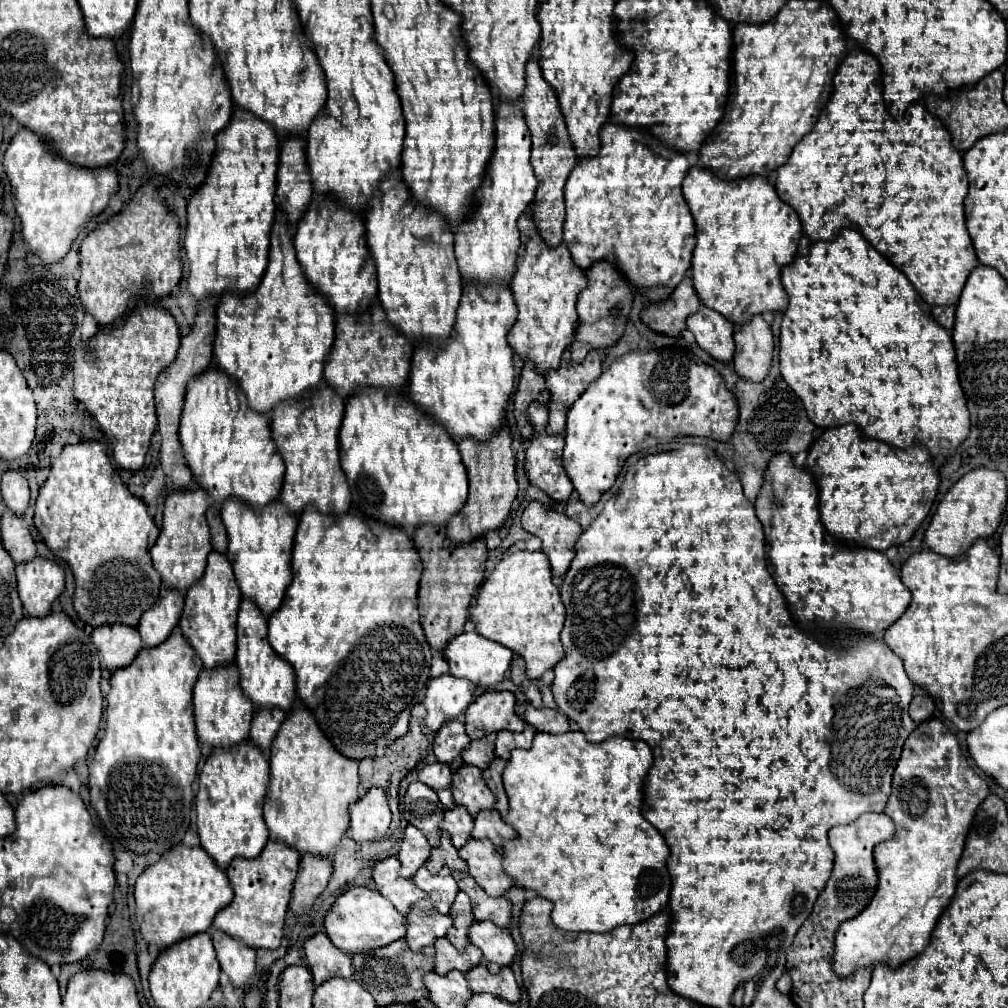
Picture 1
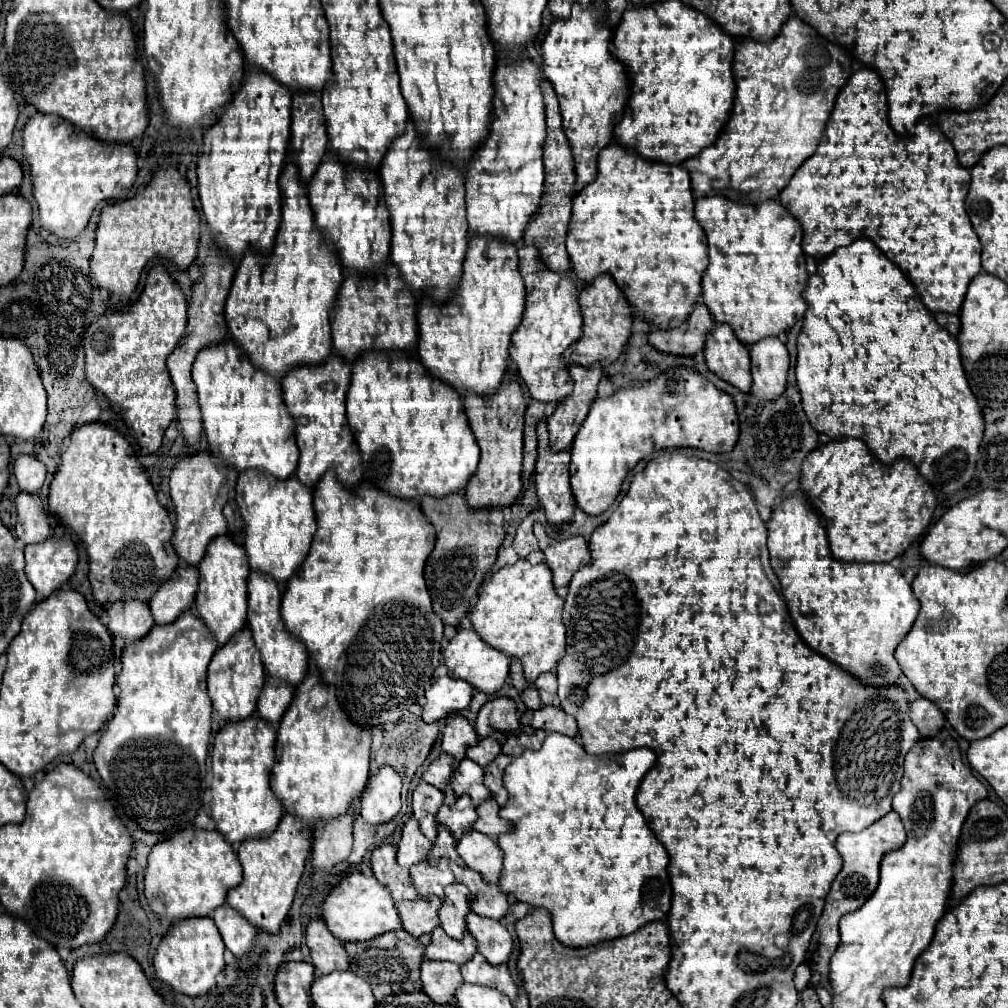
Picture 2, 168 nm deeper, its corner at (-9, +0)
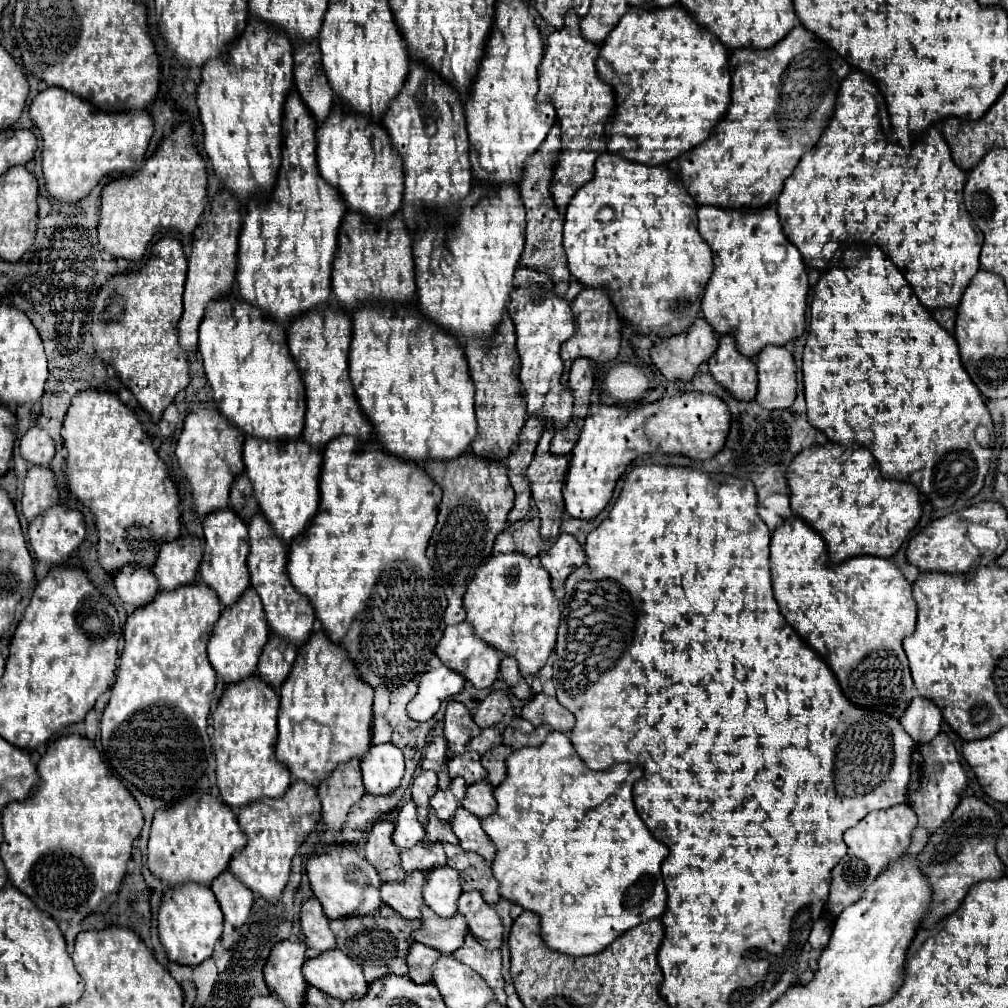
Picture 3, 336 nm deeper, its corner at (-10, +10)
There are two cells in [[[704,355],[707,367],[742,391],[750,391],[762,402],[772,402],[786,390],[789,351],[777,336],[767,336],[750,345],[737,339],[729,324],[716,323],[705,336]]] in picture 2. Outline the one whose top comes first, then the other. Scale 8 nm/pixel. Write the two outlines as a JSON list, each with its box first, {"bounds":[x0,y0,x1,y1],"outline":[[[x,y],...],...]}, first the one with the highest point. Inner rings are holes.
[{"bounds":[704,323,752,391],"outline":[[[716,323],[705,336],[704,355],[707,367],[742,391],[750,391],[752,377],[748,345],[735,336],[729,324]]]},{"bounds":[748,336,789,402],"outline":[[[777,336],[748,345],[752,385],[750,392],[762,402],[772,402],[786,390],[789,351]]]}]

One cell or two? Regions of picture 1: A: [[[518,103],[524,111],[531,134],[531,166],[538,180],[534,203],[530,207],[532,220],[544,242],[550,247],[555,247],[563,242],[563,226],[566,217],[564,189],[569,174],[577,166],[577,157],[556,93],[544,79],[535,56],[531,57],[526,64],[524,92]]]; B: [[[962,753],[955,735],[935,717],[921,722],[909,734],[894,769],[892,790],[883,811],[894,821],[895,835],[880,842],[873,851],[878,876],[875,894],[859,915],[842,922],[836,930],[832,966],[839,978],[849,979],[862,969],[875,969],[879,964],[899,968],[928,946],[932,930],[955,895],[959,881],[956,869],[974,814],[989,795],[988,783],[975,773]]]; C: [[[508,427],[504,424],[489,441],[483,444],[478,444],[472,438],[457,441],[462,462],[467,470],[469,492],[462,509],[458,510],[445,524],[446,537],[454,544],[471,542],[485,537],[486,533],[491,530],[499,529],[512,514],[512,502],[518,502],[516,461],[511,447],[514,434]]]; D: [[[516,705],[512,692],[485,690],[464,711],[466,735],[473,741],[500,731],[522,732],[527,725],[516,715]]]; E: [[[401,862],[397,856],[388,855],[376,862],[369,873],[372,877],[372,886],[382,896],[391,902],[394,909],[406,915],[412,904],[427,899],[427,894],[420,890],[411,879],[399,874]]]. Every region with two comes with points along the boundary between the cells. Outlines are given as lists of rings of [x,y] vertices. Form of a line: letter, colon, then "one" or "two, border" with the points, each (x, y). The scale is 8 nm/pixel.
A: one
B: one
C: one
D: one
E: one

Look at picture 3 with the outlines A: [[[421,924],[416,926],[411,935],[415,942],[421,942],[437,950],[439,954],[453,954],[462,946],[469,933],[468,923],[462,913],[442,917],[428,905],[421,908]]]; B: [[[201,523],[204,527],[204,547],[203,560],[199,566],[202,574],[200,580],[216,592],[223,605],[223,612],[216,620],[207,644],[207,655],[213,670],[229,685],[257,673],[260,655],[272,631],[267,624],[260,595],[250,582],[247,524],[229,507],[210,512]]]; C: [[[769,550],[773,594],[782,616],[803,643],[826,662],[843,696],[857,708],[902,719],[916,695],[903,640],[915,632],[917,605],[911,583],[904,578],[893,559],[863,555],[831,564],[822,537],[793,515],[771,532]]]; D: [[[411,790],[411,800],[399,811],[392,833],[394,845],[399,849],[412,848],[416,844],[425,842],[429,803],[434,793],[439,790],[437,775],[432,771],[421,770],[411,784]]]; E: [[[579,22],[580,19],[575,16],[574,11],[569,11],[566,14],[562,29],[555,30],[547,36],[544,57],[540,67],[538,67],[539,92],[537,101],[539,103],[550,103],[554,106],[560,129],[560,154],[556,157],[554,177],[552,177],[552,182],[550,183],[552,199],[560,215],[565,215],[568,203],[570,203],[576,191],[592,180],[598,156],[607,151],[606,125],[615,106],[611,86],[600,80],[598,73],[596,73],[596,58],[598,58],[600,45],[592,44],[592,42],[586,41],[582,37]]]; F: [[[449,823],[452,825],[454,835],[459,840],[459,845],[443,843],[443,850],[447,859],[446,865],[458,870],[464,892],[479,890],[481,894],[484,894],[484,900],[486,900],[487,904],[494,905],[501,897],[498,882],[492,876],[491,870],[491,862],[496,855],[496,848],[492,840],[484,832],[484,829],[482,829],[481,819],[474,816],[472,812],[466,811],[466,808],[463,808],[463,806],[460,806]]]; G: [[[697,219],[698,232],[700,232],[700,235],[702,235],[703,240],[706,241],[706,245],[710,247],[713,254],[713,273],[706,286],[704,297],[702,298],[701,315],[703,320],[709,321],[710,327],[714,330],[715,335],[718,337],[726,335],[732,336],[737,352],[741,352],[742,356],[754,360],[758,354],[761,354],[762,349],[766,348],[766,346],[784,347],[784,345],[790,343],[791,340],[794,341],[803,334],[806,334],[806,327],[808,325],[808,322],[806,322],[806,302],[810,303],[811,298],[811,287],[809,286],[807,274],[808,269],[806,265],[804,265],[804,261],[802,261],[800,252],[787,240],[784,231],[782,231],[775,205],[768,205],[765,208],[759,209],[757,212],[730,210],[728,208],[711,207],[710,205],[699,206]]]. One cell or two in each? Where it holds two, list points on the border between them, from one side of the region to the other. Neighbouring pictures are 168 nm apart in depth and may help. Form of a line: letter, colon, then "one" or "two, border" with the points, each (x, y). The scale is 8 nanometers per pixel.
A: one
B: two, border (250, 584), (235, 601), (223, 607)
C: one
D: two, border (412, 799), (416, 806), (416, 817), (424, 825)
E: one
F: two, border (458, 845), (467, 850), (475, 851), (490, 862)
G: one

